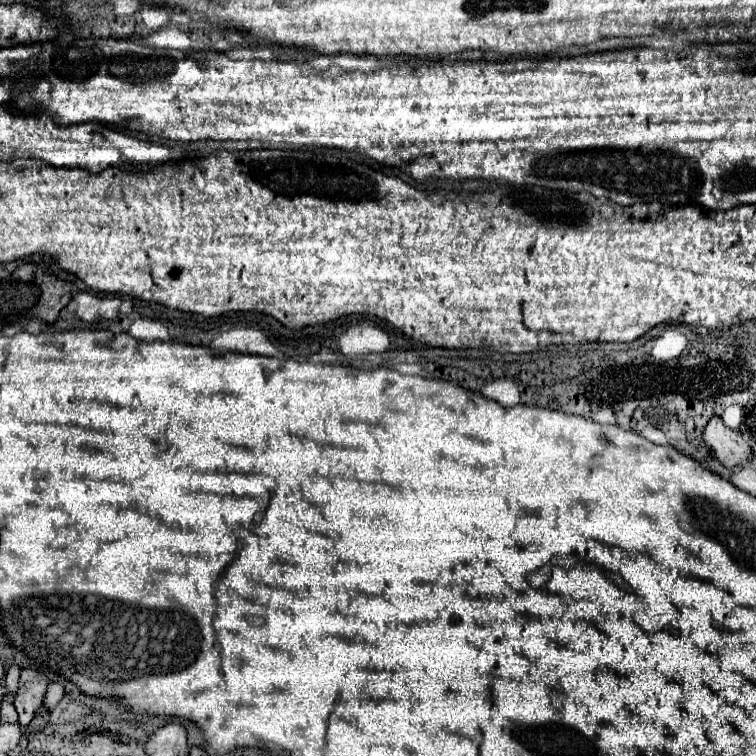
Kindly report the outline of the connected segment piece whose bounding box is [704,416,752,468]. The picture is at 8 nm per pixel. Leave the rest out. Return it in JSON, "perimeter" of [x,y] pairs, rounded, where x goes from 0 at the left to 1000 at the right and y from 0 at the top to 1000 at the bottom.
{"perimeter":[[[942,553],[931,569],[931,585],[942,593],[944,606],[960,619],[971,619],[995,606],[992,587],[971,569],[960,566],[952,553]]]}

